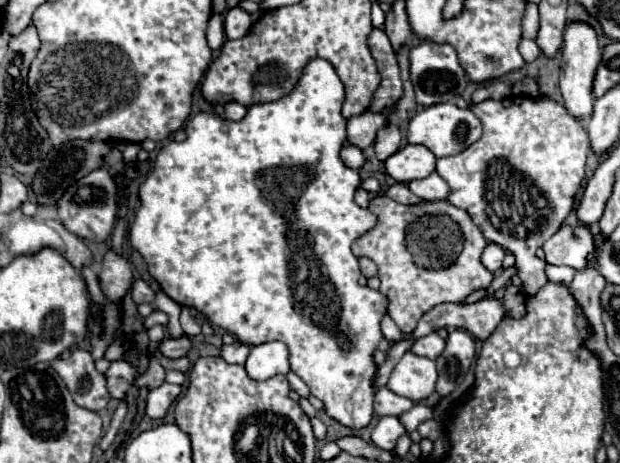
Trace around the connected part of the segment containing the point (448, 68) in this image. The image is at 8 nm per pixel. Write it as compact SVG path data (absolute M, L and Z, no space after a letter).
M425 41L419 47L411 49L409 59L411 59L411 81L413 81L413 87L415 87L417 103L423 105L423 107L455 101L455 97L459 97L469 83L469 77L459 63L457 51L449 43Z

